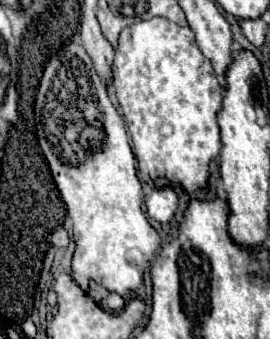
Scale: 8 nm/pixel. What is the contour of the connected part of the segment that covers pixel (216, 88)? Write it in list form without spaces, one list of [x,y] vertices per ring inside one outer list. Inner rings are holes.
[[[163,17],[123,29],[113,61],[113,87],[133,139],[139,177],[151,187],[175,185],[189,195],[207,189],[209,163],[221,151],[217,113],[225,89],[199,51],[195,33]]]

